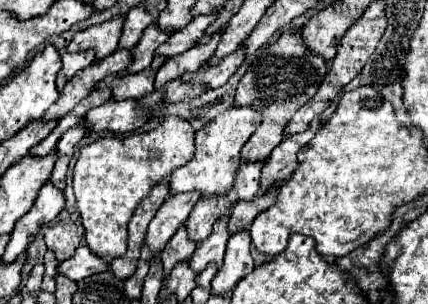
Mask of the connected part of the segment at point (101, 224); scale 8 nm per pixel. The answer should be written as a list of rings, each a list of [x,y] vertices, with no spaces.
[[[165,115],[163,121],[147,133],[131,133],[127,137],[107,135],[81,147],[81,155],[73,167],[73,189],[77,197],[81,223],[85,227],[85,241],[93,253],[103,255],[107,259],[115,259],[127,251],[127,223],[133,211],[155,183],[167,179],[175,169],[191,161],[191,157],[195,155],[193,137],[195,129],[191,127],[189,121],[181,119],[179,115]]]

